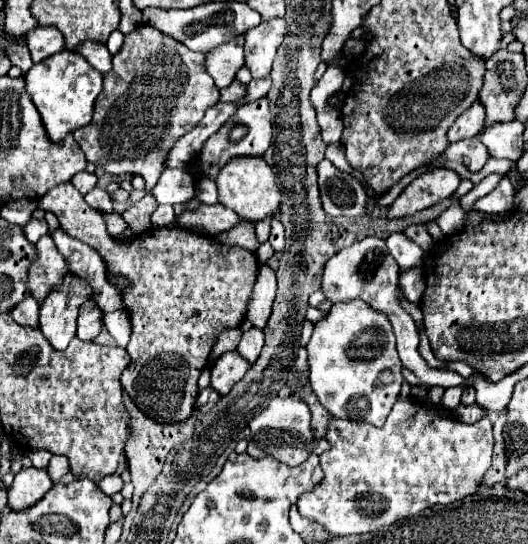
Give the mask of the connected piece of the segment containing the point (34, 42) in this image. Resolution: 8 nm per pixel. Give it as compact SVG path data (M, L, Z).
M35 27L27 33L27 49L33 63L39 63L59 51L63 51L63 35L55 27Z

